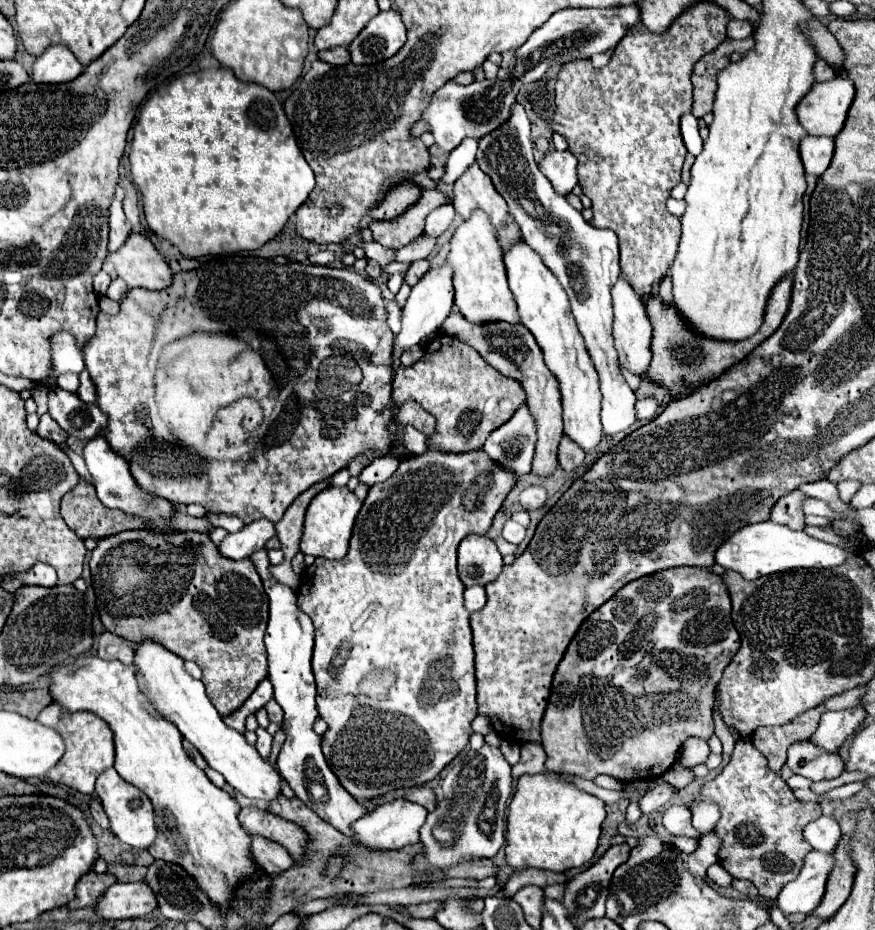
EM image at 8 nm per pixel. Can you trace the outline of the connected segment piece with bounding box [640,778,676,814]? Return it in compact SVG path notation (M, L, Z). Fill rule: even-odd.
M658 778L658 780L660 780L660 782L656 784L656 788L648 790L648 792L642 796L642 800L640 800L640 808L642 808L644 814L650 814L650 812L654 812L654 810L660 810L662 806L666 806L666 804L676 796L676 792L672 790L672 786L670 786L664 778Z

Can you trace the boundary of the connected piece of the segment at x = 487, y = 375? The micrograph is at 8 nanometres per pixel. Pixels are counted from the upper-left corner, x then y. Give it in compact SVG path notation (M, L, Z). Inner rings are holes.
M446 334L436 336L414 366L398 366L392 382L392 400L396 408L408 400L416 400L436 418L438 428L432 442L444 452L480 450L488 434L512 418L524 404L524 398L526 394L516 380L500 376L500 372L484 362L474 348L468 348Z

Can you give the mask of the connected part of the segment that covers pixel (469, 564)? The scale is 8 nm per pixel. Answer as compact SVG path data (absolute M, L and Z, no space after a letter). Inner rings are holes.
M468 534L458 546L458 574L464 586L486 586L502 570L502 556L492 538Z

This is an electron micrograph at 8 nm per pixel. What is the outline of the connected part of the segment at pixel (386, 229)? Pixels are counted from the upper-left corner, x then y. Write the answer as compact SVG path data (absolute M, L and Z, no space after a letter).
M424 190L420 198L416 200L416 206L410 206L406 212L402 212L396 220L390 222L372 222L370 230L376 242L382 246L406 246L414 238L422 234L424 218L434 206L444 204L444 194L436 190Z

